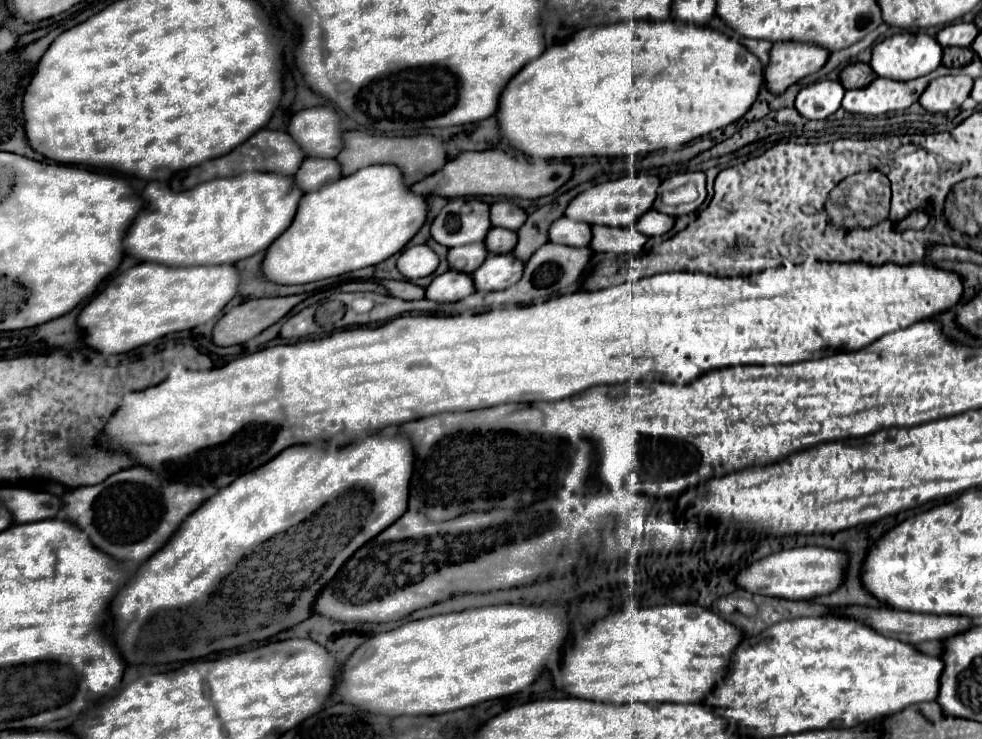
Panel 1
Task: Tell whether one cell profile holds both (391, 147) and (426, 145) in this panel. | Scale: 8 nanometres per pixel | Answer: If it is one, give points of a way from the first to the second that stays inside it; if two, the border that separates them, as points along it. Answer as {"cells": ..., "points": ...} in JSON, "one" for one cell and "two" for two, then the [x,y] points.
{"cells":"one","points":[[408,149]]}

